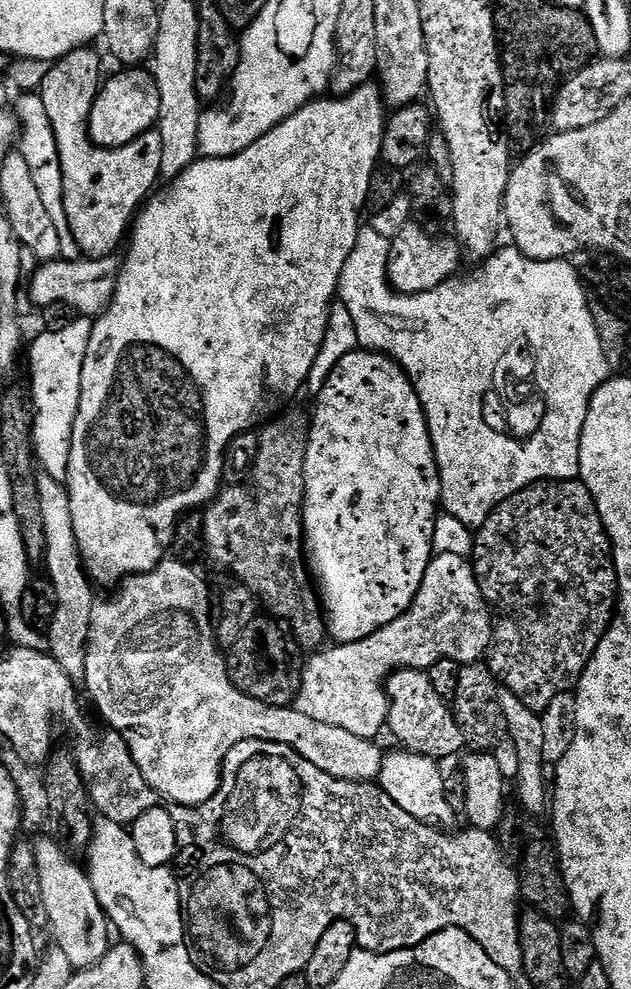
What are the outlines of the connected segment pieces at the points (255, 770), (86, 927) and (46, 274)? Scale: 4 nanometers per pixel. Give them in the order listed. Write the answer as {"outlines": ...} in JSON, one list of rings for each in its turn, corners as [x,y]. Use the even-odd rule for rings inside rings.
{"outlines":[[[[245,745],[234,746],[234,750],[230,750],[230,754],[226,754],[224,759],[224,770],[220,774],[220,789],[217,791],[221,800],[218,812],[222,815],[225,831],[231,834],[236,846],[244,850],[256,850],[276,842],[296,810],[298,786],[304,778],[306,774],[300,774],[294,762],[290,762],[286,756],[280,756],[278,750],[258,750],[248,753],[245,751]],[[238,810],[244,810],[248,814],[240,818]]],[[[43,838],[32,844],[34,862],[38,864],[38,883],[42,886],[42,902],[46,906],[48,928],[55,947],[70,958],[73,969],[83,970],[93,966],[107,954],[110,947],[108,932],[110,921],[90,882],[87,871],[75,864],[73,857],[55,840]],[[72,859],[72,860],[71,860]]],[[[113,254],[79,259],[61,258],[39,265],[40,269],[32,276],[32,300],[37,304],[37,309],[42,310],[51,304],[69,304],[76,308],[77,313],[88,318],[95,318],[106,311],[120,277],[121,257]]]]}

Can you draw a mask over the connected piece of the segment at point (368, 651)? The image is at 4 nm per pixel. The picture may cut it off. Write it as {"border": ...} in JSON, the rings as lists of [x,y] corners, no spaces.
{"border":[[[458,554],[433,555],[414,602],[397,620],[390,622],[390,626],[382,626],[382,630],[353,644],[336,644],[309,655],[312,657],[302,668],[294,707],[297,712],[306,714],[306,718],[314,718],[314,722],[326,722],[326,726],[338,726],[350,730],[350,734],[358,734],[358,738],[375,741],[376,735],[385,731],[388,722],[388,677],[402,668],[426,670],[439,660],[453,660],[461,666],[483,661],[492,646],[493,619],[471,563]]]}

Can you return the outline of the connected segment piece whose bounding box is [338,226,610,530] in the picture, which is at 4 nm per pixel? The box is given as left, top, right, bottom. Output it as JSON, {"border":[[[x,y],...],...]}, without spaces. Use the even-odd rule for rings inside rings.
{"border":[[[370,226],[361,227],[358,238],[354,242],[354,250],[350,250],[350,258],[346,258],[346,266],[342,266],[338,300],[339,303],[346,306],[346,310],[350,310],[350,318],[354,318],[354,330],[358,330],[359,347],[370,352],[383,352],[385,356],[397,360],[402,366],[402,370],[407,372],[409,378],[412,379],[413,386],[416,387],[416,393],[422,402],[424,416],[428,420],[428,433],[432,439],[432,449],[436,455],[436,465],[440,471],[440,503],[443,511],[447,515],[458,518],[458,522],[462,522],[467,528],[479,530],[486,522],[486,518],[490,518],[492,511],[514,493],[529,488],[532,484],[539,484],[542,480],[577,479],[580,475],[580,439],[582,438],[582,426],[586,422],[588,407],[592,401],[592,395],[610,379],[606,354],[602,350],[602,342],[598,338],[596,323],[588,308],[588,293],[582,283],[582,276],[578,268],[576,272],[575,266],[567,259],[531,260],[529,256],[522,255],[515,246],[507,246],[508,248],[501,247],[493,252],[487,260],[477,267],[480,268],[477,272],[472,272],[469,276],[462,277],[463,275],[461,275],[459,278],[447,280],[442,286],[438,286],[434,290],[426,290],[407,296],[404,292],[396,291],[388,282],[388,245],[389,241],[384,240],[382,234],[378,234],[378,230],[374,230]],[[522,334],[526,334],[530,338],[530,342],[538,348],[540,368],[542,368],[540,382],[542,382],[542,388],[548,392],[548,398],[550,398],[550,406],[548,406],[546,420],[542,422],[542,430],[534,438],[532,444],[526,444],[526,448],[512,442],[512,438],[506,434],[504,426],[488,412],[488,382],[490,382],[492,368],[498,362],[498,358],[502,356],[502,352],[506,350],[506,346],[512,340],[520,338]]]}

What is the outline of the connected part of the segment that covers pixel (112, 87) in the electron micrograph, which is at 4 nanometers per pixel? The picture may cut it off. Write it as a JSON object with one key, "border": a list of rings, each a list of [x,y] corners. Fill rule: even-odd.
{"border":[[[124,66],[119,70],[101,86],[88,109],[88,134],[97,148],[126,146],[143,132],[153,131],[160,122],[162,94],[158,94],[156,77],[144,66]]]}

